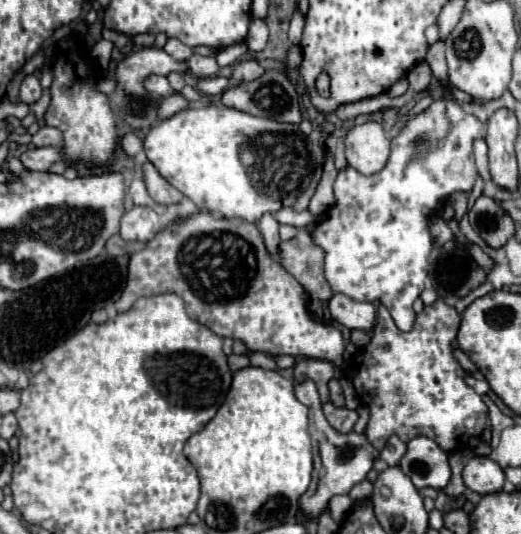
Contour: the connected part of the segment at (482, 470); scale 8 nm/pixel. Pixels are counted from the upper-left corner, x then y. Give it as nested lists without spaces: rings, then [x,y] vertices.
[[[471,457],[463,469],[463,483],[479,495],[489,495],[503,489],[505,473],[489,457]]]

